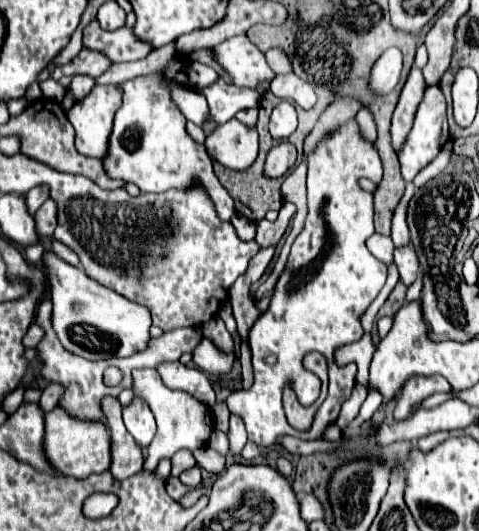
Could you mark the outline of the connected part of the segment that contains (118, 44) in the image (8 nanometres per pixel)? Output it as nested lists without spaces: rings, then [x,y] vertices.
[[[91,21],[83,29],[83,45],[105,53],[113,63],[139,61],[153,51],[153,45],[143,39],[139,41],[131,27],[123,27],[119,31],[105,31],[97,21]]]

